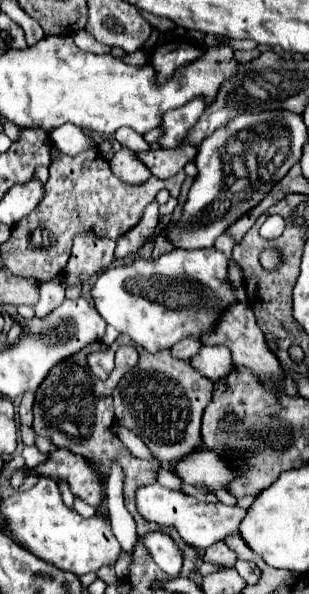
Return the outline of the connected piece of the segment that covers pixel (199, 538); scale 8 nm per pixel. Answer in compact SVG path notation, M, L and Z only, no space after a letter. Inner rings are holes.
M151 484L151 486L143 486L137 490L137 510L143 514L145 520L175 526L181 538L199 550L205 550L213 546L215 542L221 542L227 536L237 534L239 524L243 522L243 516L245 516L245 510L239 506L225 506L221 502L219 504L199 502L193 496L173 492L161 484Z

